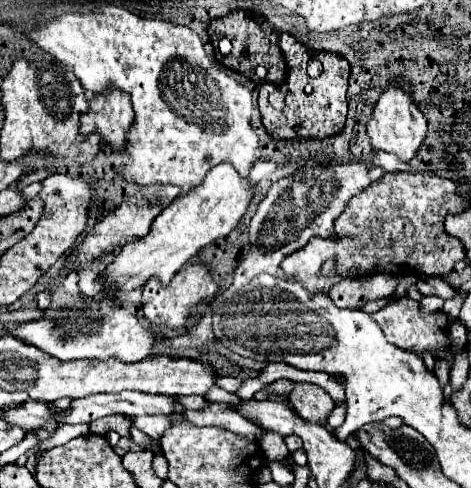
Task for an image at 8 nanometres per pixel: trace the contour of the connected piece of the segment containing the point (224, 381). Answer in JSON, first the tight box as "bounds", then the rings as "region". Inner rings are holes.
{"bounds":[216,376,242,392],"region":[[[220,376],[218,380],[216,380],[216,384],[220,386],[220,388],[224,388],[224,390],[228,390],[228,392],[236,392],[240,386],[242,386],[242,378],[234,378],[234,376]]]}

